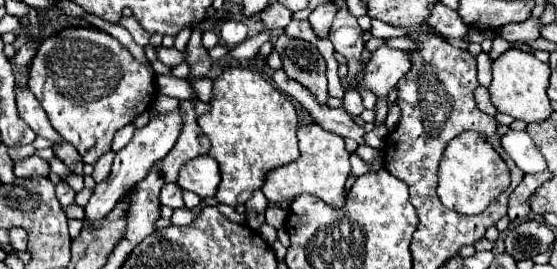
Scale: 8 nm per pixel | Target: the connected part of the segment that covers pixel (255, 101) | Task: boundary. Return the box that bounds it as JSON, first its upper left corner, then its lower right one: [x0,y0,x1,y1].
[199,69,299,207]

